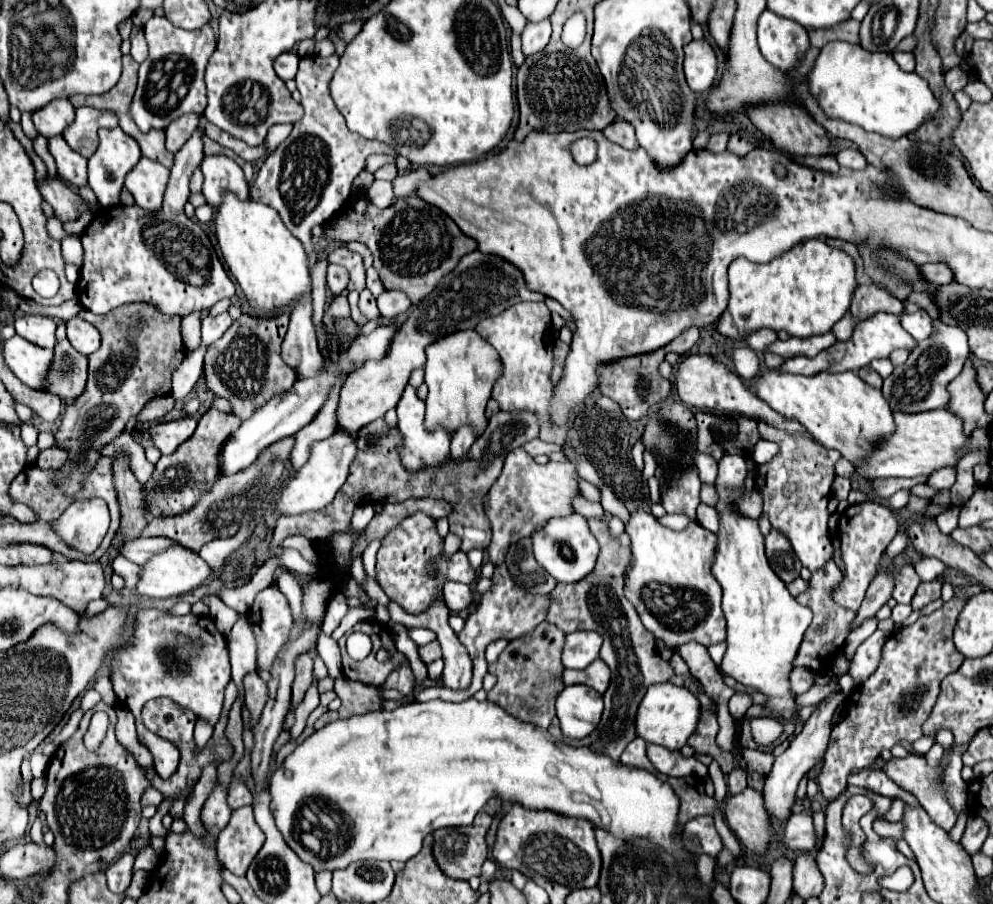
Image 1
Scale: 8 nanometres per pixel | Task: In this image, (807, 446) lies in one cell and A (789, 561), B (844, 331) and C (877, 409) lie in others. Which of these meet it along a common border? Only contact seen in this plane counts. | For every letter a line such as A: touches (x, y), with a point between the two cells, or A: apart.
A: touches (790, 544)
B: apart
C: touches (825, 446)

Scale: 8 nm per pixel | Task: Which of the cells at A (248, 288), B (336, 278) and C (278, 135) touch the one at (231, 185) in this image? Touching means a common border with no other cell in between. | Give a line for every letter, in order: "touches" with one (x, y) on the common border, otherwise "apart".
A: touches (234, 194)
B: apart
C: apart

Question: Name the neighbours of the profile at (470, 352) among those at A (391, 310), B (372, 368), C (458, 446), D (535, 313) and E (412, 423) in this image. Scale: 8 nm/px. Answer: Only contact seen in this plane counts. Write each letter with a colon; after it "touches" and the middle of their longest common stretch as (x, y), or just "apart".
A: apart
B: touches (441, 338)
C: touches (468, 426)
D: touches (497, 353)
E: touches (434, 429)

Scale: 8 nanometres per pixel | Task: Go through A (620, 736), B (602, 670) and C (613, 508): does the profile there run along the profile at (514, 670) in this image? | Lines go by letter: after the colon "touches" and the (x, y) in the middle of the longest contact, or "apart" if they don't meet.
A: touches (556, 626)
B: touches (561, 677)
C: apart

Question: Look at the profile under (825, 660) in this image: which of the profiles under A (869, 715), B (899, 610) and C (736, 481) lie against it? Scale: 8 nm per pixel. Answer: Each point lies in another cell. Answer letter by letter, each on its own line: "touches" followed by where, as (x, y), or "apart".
A: apart
B: apart
C: touches (805, 630)

